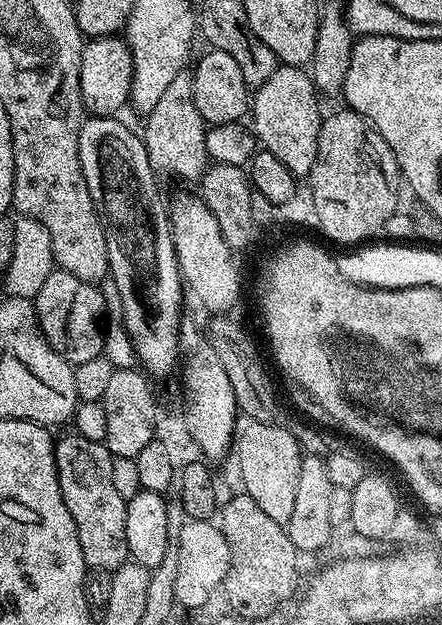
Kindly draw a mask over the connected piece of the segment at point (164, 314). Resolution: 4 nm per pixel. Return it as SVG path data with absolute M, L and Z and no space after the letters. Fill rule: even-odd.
M89 115L80 127L78 158L86 186L90 190L90 198L106 234L108 270L114 286L118 286L118 298L122 298L124 329L130 334L139 365L151 377L164 376L178 364L179 322L185 289L182 287L180 267L172 241L170 216L160 197L160 188L156 185L158 177L150 166L146 146L143 139L137 133L135 136L120 118Z

